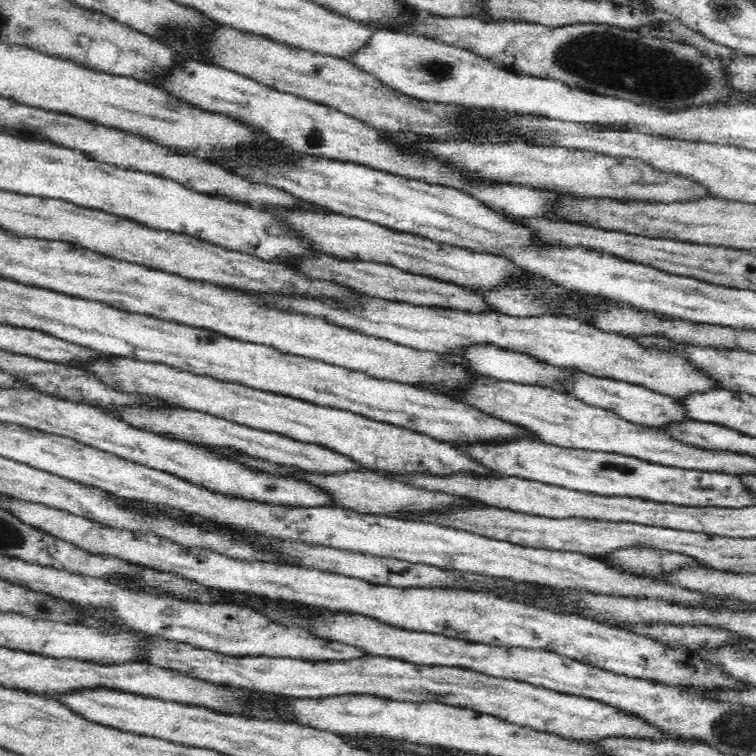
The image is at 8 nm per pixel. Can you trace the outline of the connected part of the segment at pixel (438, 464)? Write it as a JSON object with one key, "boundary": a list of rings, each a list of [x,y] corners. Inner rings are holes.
{"boundary":[[[120,358],[117,360],[98,360],[98,363],[84,364],[78,366],[85,368],[86,371],[94,373],[98,379],[102,379],[106,384],[114,385],[114,388],[124,389],[124,391],[139,392],[142,395],[161,397],[188,410],[193,409],[202,413],[207,413],[219,418],[230,420],[231,422],[257,428],[264,431],[276,432],[279,435],[298,440],[303,443],[318,444],[339,455],[351,460],[352,463],[359,464],[363,468],[377,471],[382,475],[390,476],[435,476],[436,478],[450,478],[450,476],[490,476],[500,479],[504,474],[494,469],[486,467],[482,461],[472,455],[460,451],[456,445],[433,439],[431,436],[408,430],[407,428],[395,427],[392,424],[380,423],[376,420],[366,419],[364,416],[356,415],[338,408],[322,407],[311,404],[305,400],[295,399],[284,395],[276,395],[238,383],[224,382],[207,376],[182,372],[172,368],[167,364],[144,362],[132,358]]]}

